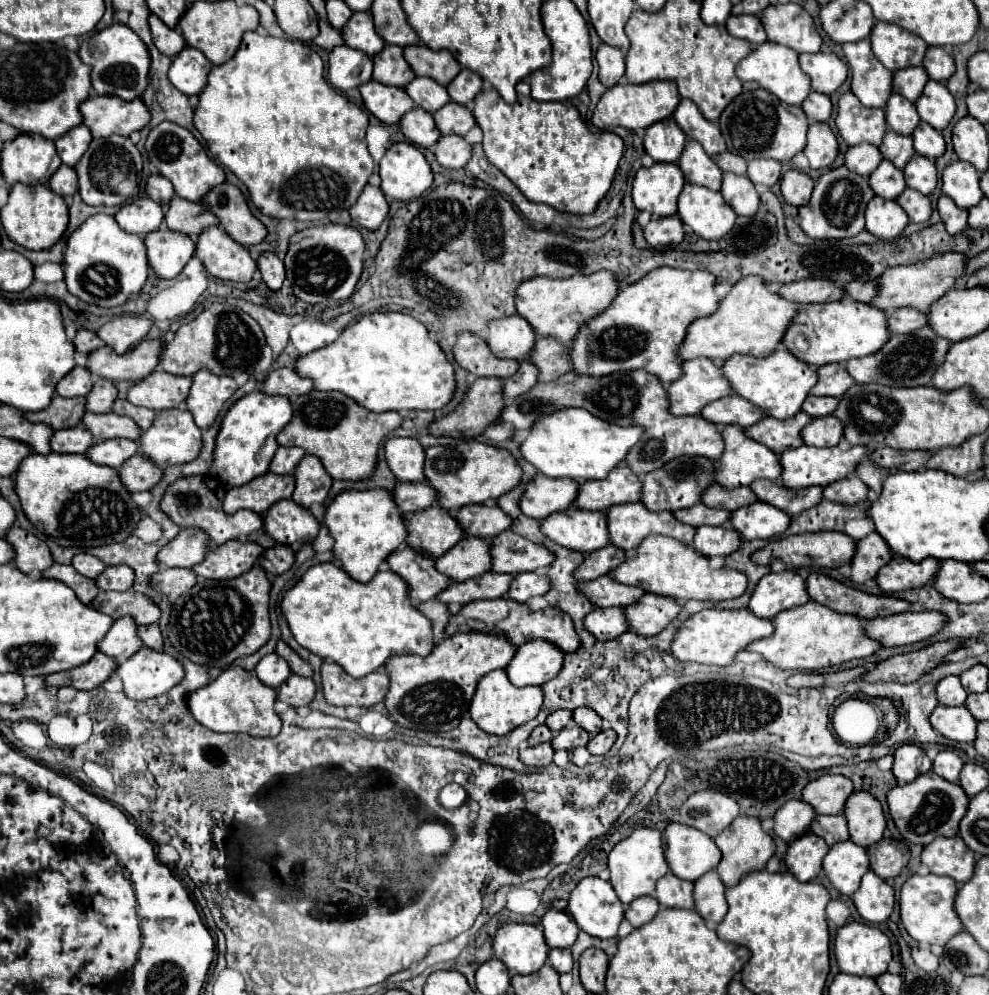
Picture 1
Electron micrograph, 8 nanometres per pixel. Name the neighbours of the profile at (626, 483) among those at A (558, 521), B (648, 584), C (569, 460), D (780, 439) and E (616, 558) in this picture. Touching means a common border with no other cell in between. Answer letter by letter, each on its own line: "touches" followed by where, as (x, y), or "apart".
A: touches (587, 509)
B: apart
C: touches (602, 478)
D: apart
E: apart

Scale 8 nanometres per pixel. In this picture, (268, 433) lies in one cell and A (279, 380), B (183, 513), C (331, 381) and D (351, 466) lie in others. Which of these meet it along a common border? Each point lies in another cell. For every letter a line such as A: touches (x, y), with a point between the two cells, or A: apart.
A: touches (274, 395)
B: touches (218, 480)
C: apart
D: touches (286, 424)

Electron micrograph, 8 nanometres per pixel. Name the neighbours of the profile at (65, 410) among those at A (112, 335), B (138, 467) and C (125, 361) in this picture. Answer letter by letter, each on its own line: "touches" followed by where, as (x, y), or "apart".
A: apart
B: apart
C: apart

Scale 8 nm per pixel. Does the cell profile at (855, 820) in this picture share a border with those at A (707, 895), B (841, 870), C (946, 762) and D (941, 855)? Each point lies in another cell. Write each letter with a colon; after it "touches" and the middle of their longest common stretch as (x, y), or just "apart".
A: apart
B: touches (857, 844)
C: apart
D: apart

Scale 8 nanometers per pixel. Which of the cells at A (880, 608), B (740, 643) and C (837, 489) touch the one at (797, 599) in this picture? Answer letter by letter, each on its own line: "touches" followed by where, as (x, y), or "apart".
A: touches (806, 590)
B: touches (758, 616)
C: apart

